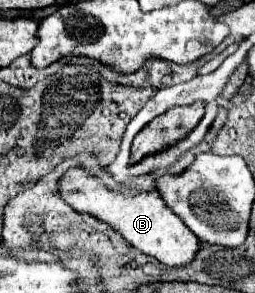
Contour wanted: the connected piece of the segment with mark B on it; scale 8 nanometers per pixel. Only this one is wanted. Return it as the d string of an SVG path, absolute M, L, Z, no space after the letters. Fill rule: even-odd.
M75 166L69 168L57 182L57 190L63 202L67 202L75 212L89 214L113 230L117 230L133 248L141 250L147 256L157 258L169 266L181 266L191 262L195 250L199 250L199 240L187 226L181 222L177 214L173 214L157 192L137 192L137 194L123 194L117 190L107 188L99 176L91 170Z

